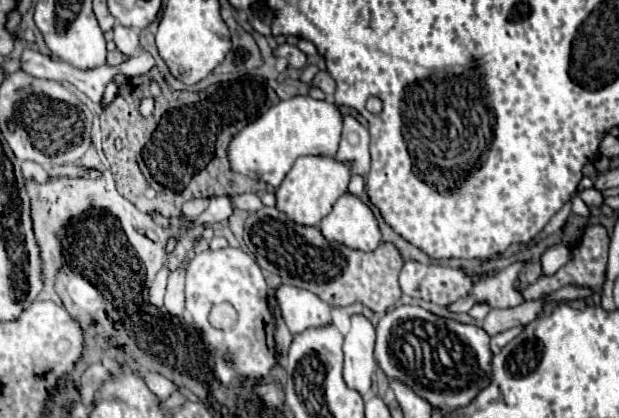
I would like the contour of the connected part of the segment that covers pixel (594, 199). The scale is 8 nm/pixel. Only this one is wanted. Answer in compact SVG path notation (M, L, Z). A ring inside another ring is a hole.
M587 188L587 190L583 190L581 194L579 194L581 198L583 198L583 202L587 204L587 206L591 206L591 208L599 208L601 204L603 204L603 194L601 192L597 192L597 190L593 190L593 188Z

